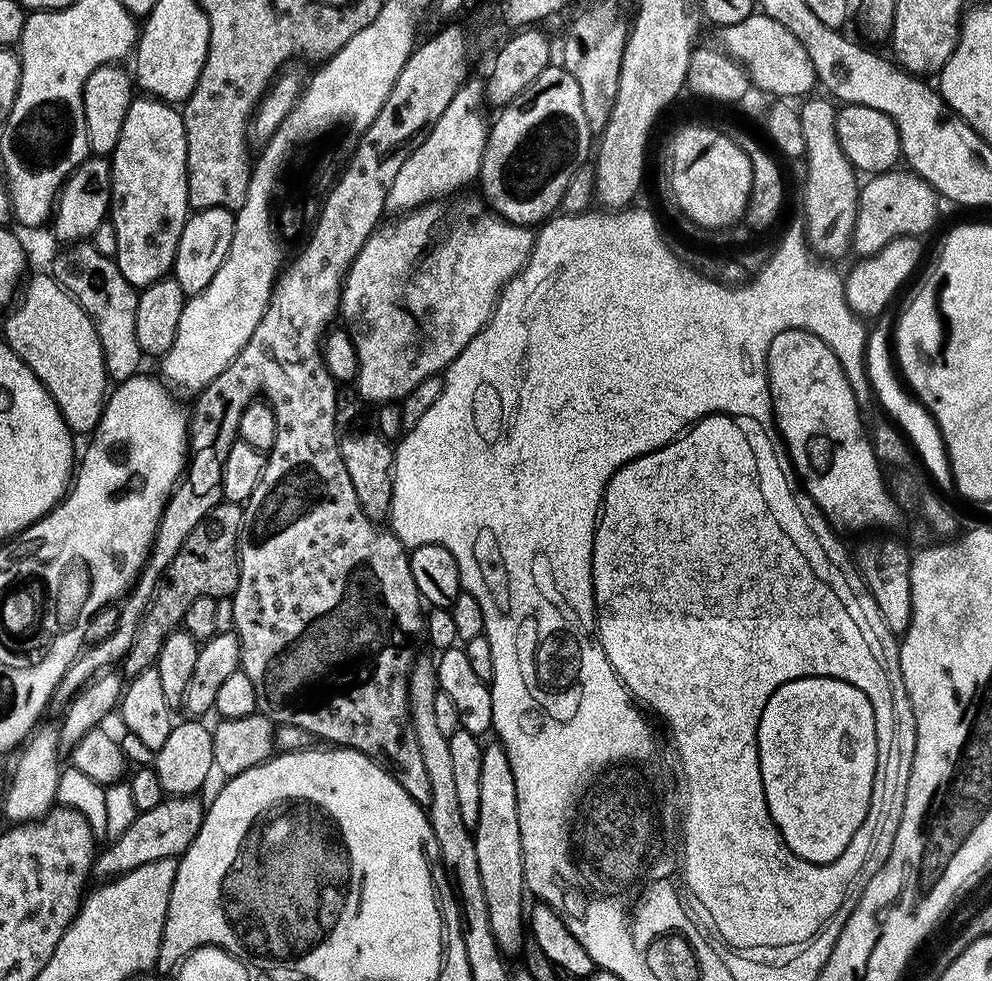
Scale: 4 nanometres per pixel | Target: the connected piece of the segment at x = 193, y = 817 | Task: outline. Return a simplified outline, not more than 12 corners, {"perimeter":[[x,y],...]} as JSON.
{"perimeter":[[169,795],[94,861],[115,878],[179,858],[198,838],[205,801]]}

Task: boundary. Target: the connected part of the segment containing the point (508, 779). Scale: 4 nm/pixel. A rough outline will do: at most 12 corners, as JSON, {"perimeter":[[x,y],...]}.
{"perimeter":[[498,742],[482,747],[472,833],[490,930],[526,944],[518,790]]}

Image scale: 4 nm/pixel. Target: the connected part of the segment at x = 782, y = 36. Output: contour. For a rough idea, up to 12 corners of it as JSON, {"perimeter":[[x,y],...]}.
{"perimeter":[[753,14],[719,34],[723,51],[772,98],[817,87],[802,42]]}

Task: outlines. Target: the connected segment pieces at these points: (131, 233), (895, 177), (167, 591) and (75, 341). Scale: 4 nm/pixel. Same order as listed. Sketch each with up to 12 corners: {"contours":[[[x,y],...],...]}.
{"contours":[[[133,99],[110,157],[122,278],[165,279],[190,215],[184,117]],[[915,172],[863,181],[851,247],[872,256],[935,226],[935,190]],[[221,502],[166,566],[122,661],[133,678],[194,598],[240,581],[244,510]],[[47,271],[23,281],[3,339],[71,432],[110,392],[102,342]]]}

